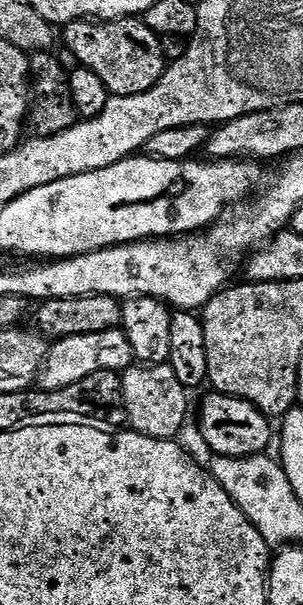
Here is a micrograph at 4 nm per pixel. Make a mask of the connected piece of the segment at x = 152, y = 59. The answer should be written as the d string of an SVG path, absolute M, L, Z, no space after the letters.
M138 17L69 22L66 26L62 27L61 42L67 45L68 52L79 61L76 63L82 69L92 70L93 72L97 72L97 76L101 76L108 95L116 98L149 92L161 81L169 65L167 56L163 53L163 43L160 35L152 32Z

